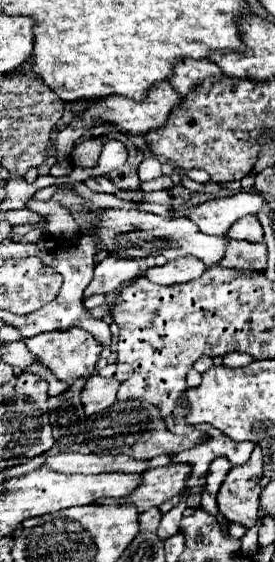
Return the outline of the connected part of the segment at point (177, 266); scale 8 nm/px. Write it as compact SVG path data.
M172 259L160 267L150 267L146 277L156 285L174 285L198 279L204 271L204 263L198 263L196 259Z

